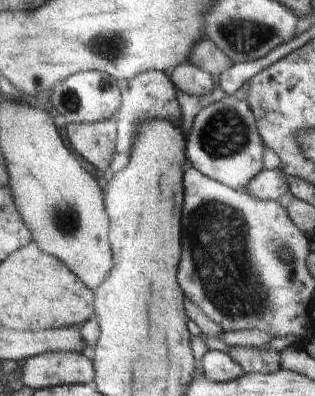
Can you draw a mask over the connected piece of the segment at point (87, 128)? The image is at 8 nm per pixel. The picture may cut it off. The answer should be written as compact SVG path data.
M116 119L69 124L68 134L75 149L90 164L103 173L111 169L119 140L119 124Z

